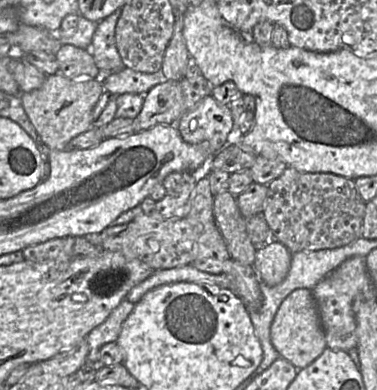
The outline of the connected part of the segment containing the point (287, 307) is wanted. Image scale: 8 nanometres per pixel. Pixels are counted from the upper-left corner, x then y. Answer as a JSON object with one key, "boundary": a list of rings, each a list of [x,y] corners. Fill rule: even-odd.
{"boundary":[[[295,289],[283,300],[272,321],[270,338],[279,356],[288,360],[297,369],[308,366],[322,354],[327,345],[311,290]]]}

